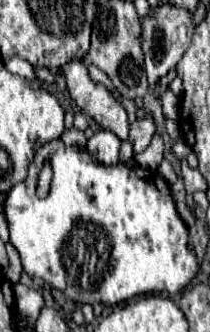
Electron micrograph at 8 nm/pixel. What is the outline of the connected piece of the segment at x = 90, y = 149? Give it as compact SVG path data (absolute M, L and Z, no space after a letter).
M101 129L87 141L85 149L95 161L101 161L101 165L119 165L119 143L117 135Z

